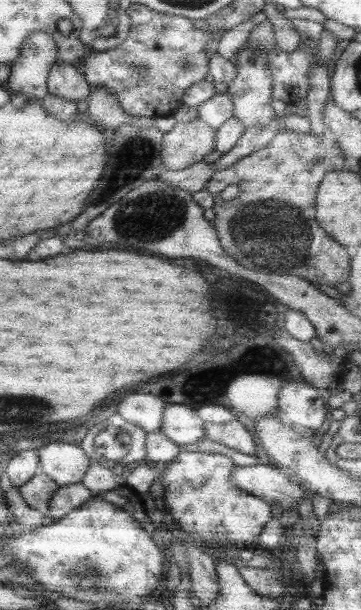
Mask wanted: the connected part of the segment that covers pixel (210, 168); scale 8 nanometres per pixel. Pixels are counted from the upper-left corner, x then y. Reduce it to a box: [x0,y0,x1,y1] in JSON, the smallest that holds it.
[159,162,215,194]

